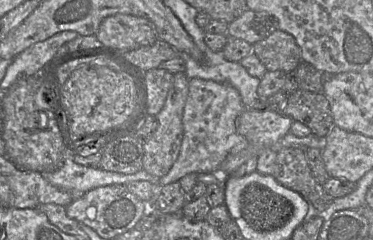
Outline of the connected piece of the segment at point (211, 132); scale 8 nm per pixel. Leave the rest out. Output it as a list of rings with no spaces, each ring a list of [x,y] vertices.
[[[189,79],[188,96],[182,117],[183,139],[179,155],[166,175],[154,179],[153,195],[144,203],[150,209],[155,209],[161,188],[179,182],[189,173],[218,173],[220,165],[230,151],[242,141],[242,136],[236,131],[236,120],[245,109],[238,90],[233,86],[213,80]]]

